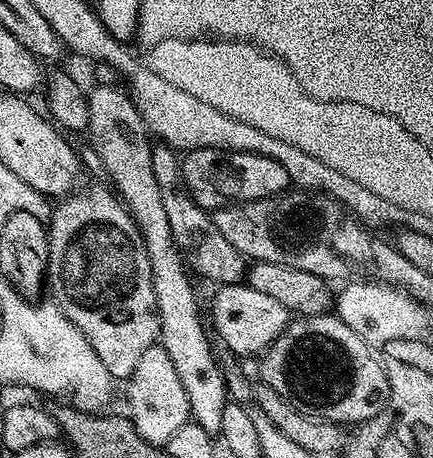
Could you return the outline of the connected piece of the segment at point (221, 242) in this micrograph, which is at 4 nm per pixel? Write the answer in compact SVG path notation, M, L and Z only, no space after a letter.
M156 146L152 150L154 178L158 180L158 190L162 190L162 206L166 206L166 218L170 222L170 234L176 247L186 257L191 271L209 280L212 286L239 284L246 276L246 258L226 238L212 221L209 209L198 206L194 198L184 189L180 177L181 157L167 146Z

